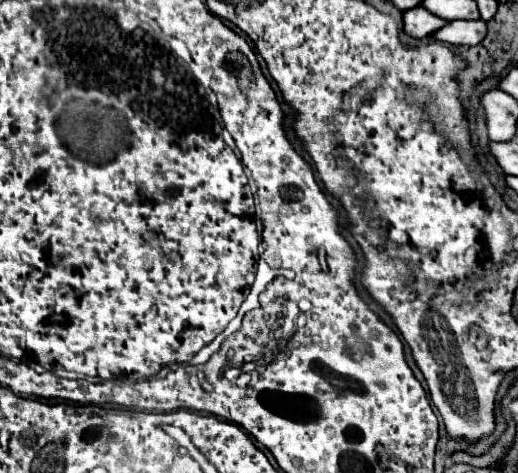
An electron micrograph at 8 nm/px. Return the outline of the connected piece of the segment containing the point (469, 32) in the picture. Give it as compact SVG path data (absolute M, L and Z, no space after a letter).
M450 21L438 31L430 35L430 39L436 39L446 45L478 45L482 37L486 35L486 23L478 21Z

